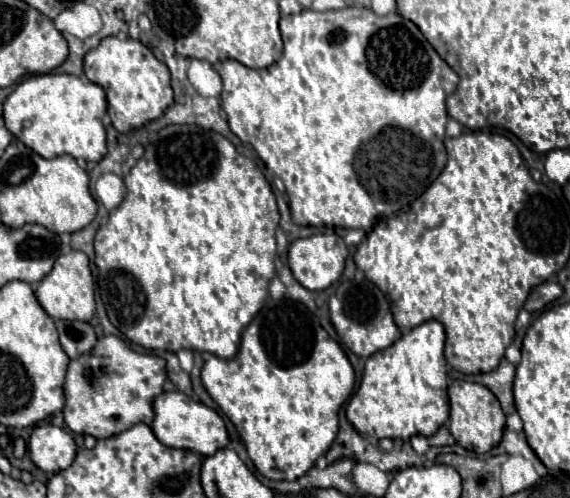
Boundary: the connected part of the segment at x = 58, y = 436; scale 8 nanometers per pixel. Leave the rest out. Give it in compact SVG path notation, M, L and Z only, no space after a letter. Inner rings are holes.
M35 427L29 439L29 457L45 473L67 469L75 459L75 441L61 427Z

